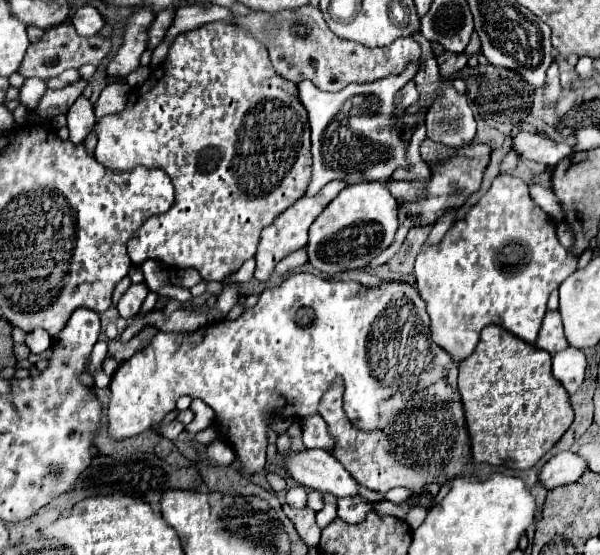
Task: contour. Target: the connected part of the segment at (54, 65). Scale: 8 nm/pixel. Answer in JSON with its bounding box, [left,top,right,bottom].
[18,21,112,79]

